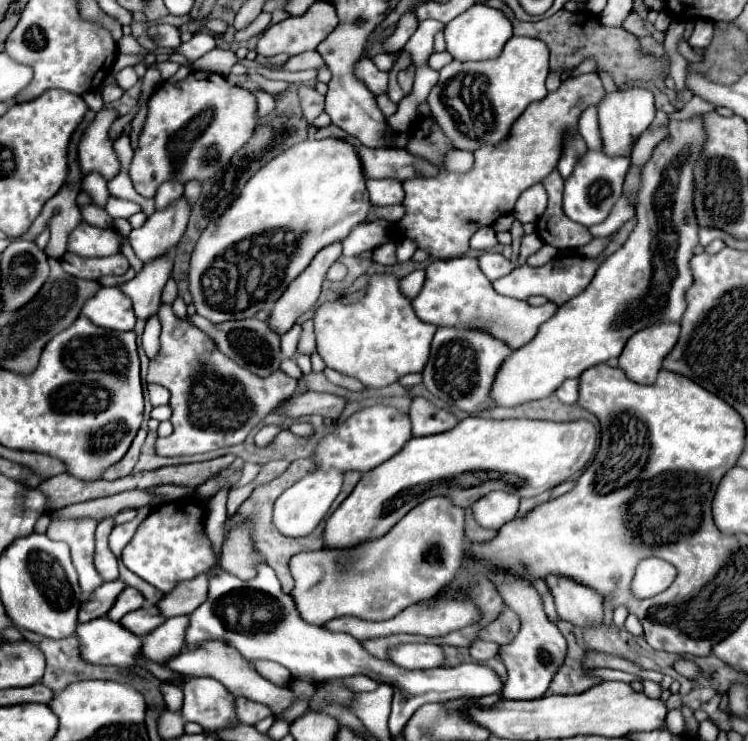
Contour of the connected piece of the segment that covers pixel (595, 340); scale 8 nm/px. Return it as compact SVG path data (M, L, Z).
M699 117L669 123L667 135L659 141L659 145L653 149L651 159L643 165L643 189L639 191L639 201L635 205L637 225L631 231L629 239L621 249L617 249L601 263L583 293L559 307L557 313L541 325L535 339L529 341L525 347L513 351L501 365L491 393L497 407L515 407L527 401L545 399L565 379L579 377L585 369L605 363L611 357L619 357L625 341L639 329L655 323L681 323L687 307L685 291L693 283L689 261L693 257L693 249L699 245L699 225L693 207L695 181L691 181L691 165L695 165L699 149L703 149L703 125L699 125Z

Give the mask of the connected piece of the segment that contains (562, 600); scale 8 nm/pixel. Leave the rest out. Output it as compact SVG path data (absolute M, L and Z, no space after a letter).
M547 577L547 585L555 597L555 607L561 619L573 625L597 625L603 621L603 597L587 585L579 585L569 577Z

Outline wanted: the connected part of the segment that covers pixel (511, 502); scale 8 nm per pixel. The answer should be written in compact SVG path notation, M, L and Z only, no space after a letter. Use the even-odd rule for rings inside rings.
M491 491L487 497L481 497L475 501L475 505L469 507L473 513L473 519L485 527L485 529L501 529L507 521L513 521L517 517L519 509L519 497L513 493L503 491Z

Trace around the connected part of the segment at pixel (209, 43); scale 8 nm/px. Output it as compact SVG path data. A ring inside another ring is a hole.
M201 31L201 33L195 33L187 43L181 43L179 45L179 53L185 55L193 63L195 59L199 59L201 55L205 55L213 47L215 47L215 41L209 39L209 33Z

